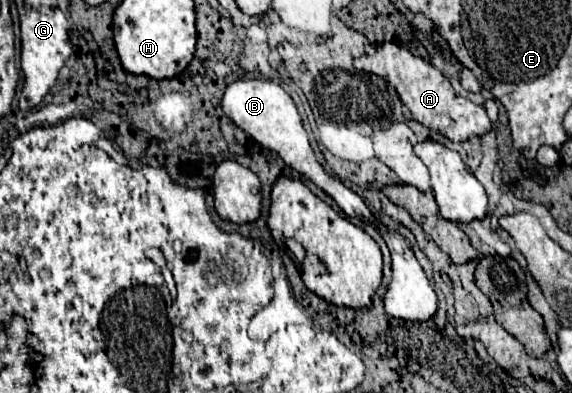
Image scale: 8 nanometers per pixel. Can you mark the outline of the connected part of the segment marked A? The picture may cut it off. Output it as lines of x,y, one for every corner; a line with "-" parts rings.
383,43
379,51
373,55
371,69
377,71
381,77
385,77
399,93
405,107
411,111
411,117
451,141
467,141
471,137
483,137
487,131
493,129
493,123
489,121
485,107
475,105
469,99
457,95
449,83
449,79
431,63
423,61
421,57
415,57
407,49
395,45
395,43

